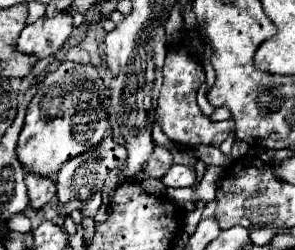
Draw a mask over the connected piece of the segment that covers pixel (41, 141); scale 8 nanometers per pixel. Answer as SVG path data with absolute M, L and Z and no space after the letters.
M62 62L56 72L44 78L26 112L26 124L16 146L20 164L32 174L54 178L66 160L76 158L102 142L108 128L106 100L106 86L94 66Z

